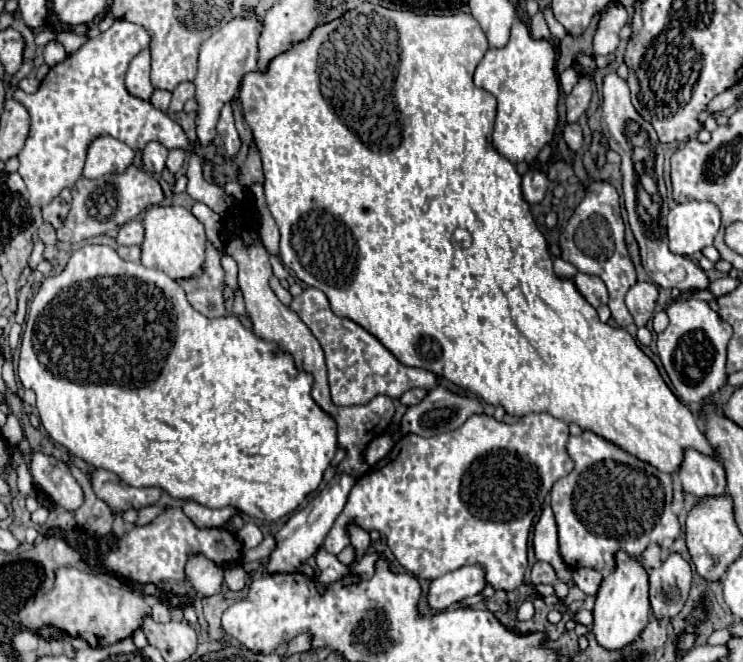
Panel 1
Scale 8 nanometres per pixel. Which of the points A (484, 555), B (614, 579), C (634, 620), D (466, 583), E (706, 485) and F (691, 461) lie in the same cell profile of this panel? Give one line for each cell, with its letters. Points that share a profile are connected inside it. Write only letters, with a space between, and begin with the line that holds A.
A
B C
D
E F

